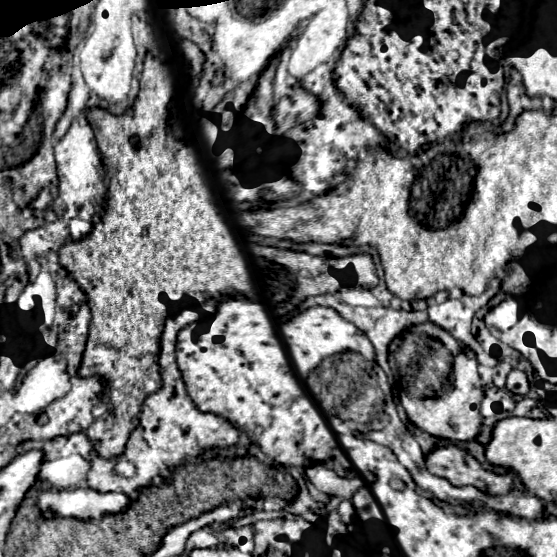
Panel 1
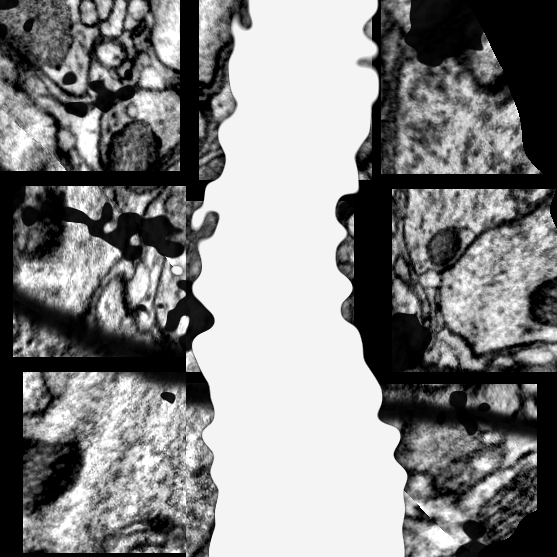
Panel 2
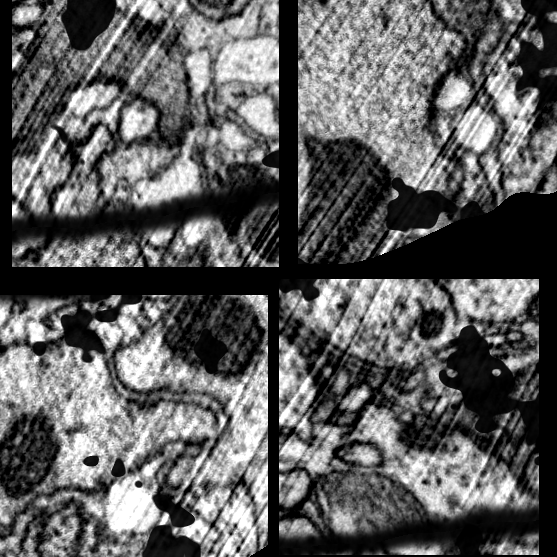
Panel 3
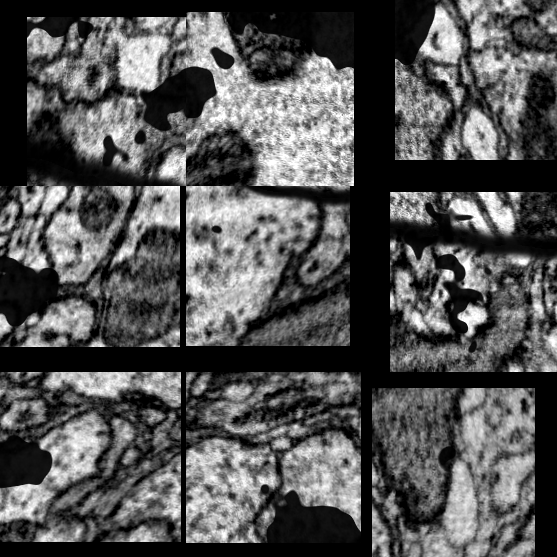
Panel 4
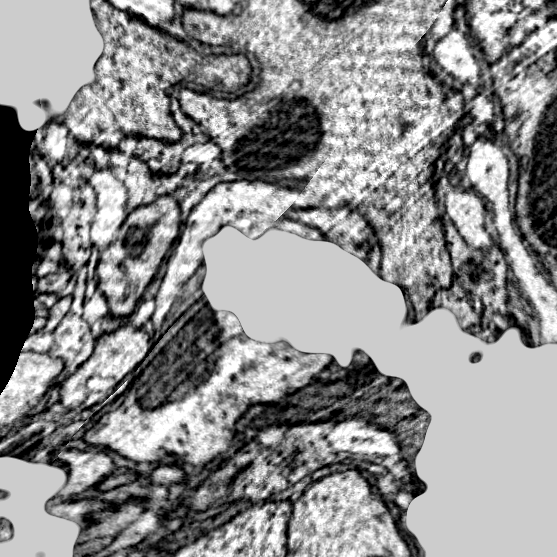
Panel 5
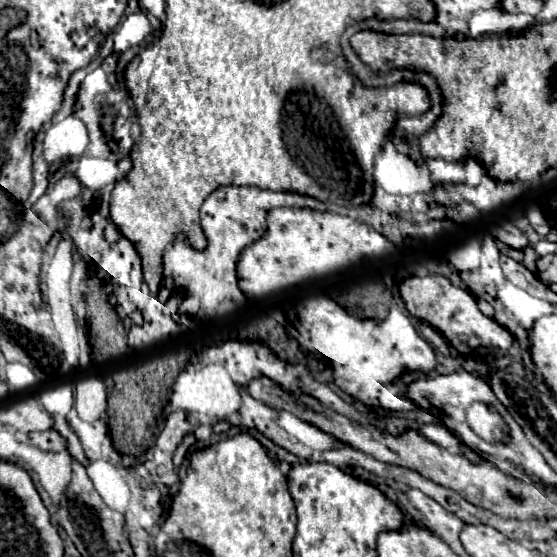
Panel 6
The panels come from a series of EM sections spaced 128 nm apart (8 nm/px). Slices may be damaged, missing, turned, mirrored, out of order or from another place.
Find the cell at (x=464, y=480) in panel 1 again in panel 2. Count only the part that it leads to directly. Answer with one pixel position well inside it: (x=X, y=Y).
(x=225, y=105)

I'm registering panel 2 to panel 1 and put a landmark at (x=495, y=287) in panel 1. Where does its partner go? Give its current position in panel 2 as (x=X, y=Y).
(x=52, y=88)

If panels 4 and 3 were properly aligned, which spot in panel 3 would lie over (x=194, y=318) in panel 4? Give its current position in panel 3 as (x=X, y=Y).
(x=438, y=485)

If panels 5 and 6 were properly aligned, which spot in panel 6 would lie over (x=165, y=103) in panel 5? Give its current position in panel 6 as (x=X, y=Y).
(x=438, y=130)

